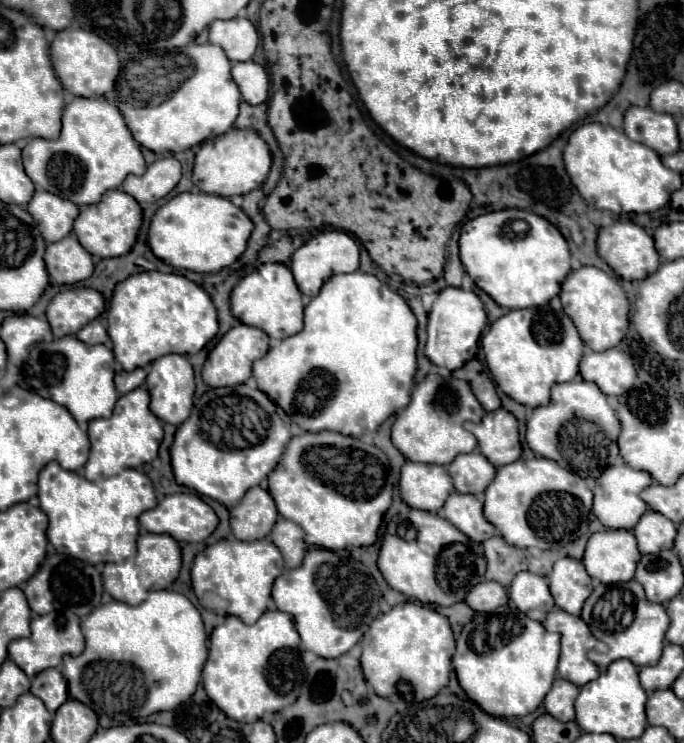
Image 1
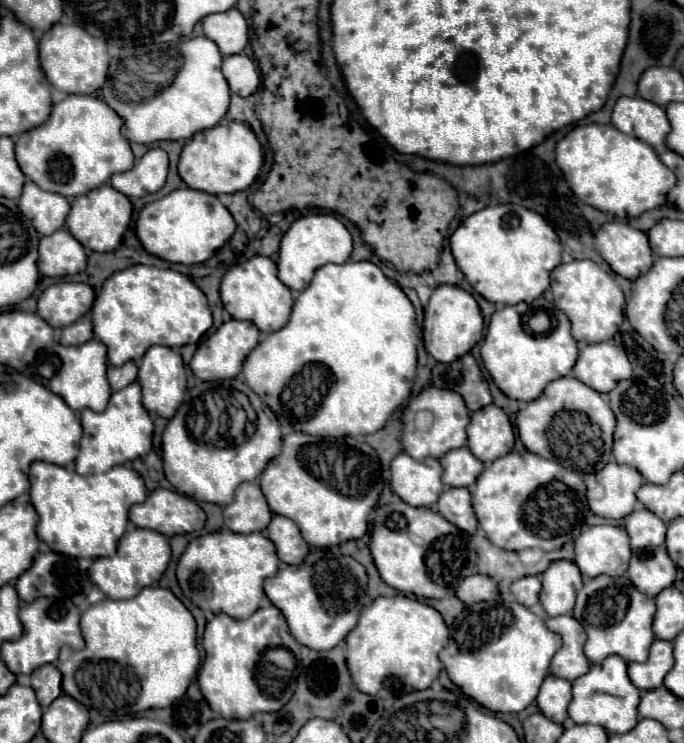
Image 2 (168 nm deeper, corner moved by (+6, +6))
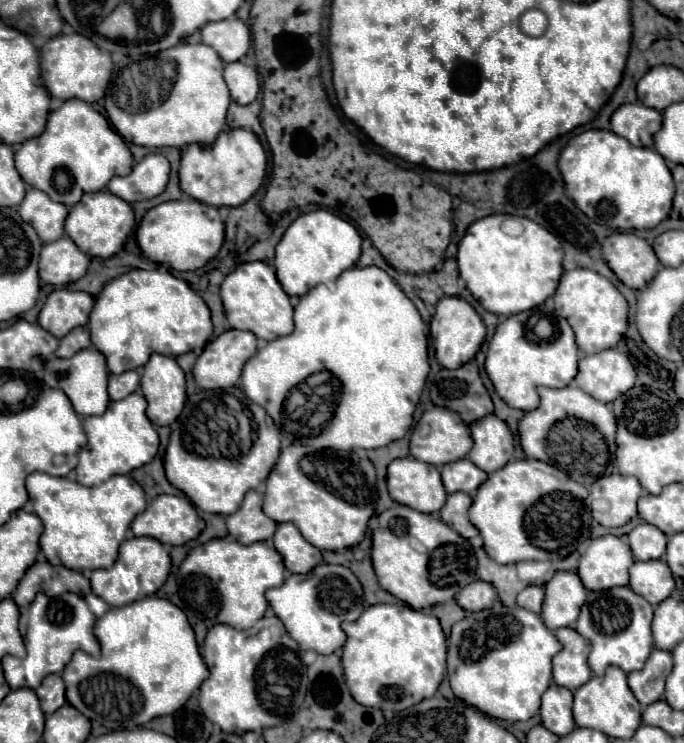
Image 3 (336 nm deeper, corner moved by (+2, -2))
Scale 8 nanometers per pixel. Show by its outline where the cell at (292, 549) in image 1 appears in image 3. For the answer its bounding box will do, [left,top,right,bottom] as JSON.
[274,524,322,574]

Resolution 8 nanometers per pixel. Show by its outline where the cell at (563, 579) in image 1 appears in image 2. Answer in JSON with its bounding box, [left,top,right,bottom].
[540,560,582,616]

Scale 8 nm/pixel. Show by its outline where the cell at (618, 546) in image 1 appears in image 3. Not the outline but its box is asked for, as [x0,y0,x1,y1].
[578,536,634,592]

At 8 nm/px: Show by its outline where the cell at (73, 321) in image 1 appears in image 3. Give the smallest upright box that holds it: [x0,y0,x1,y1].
[38,288,94,338]

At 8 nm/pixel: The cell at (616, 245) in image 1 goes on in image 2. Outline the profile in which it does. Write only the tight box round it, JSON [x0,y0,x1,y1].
[594,222,652,280]

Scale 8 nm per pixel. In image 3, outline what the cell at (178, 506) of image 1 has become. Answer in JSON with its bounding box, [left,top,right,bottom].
[130,494,204,546]

